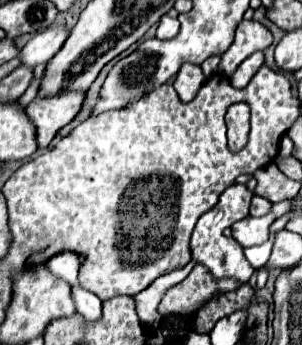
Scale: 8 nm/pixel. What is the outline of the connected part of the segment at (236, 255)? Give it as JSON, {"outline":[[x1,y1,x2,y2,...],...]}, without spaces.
{"outline":[[233,184,233,186,229,186,221,194,217,206,211,208,209,212,205,212,197,220,197,224,195,224,195,230,191,234,191,254,193,254,193,260,197,264,203,264,205,268,209,268,209,272,213,274,215,280,233,278,233,280,245,284,245,282,249,282,251,274,255,272,255,268,249,264,249,260,243,254,243,246,235,238,227,238,225,236,225,228,227,226,231,226,233,222,243,220,245,216,249,216,251,198,253,198,253,192,245,184]]}

